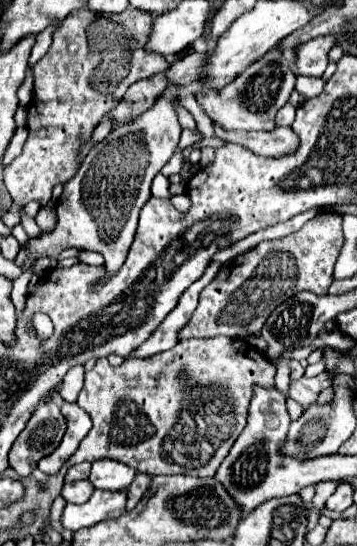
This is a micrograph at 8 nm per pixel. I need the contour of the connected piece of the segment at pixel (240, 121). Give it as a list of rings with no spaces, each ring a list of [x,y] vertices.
[[[273,47],[269,55],[265,55],[259,63],[253,63],[249,71],[241,73],[233,83],[229,83],[221,93],[205,91],[203,95],[197,95],[197,101],[205,109],[205,113],[219,121],[223,127],[235,127],[243,131],[273,131],[275,115],[277,111],[287,103],[291,91],[295,87],[295,73],[291,69],[291,61]]]

